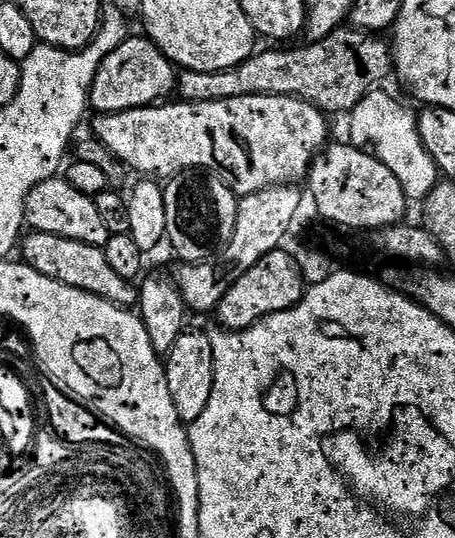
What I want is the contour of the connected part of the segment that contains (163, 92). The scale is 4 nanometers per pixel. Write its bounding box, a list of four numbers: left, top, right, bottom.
[89,37,175,114]

